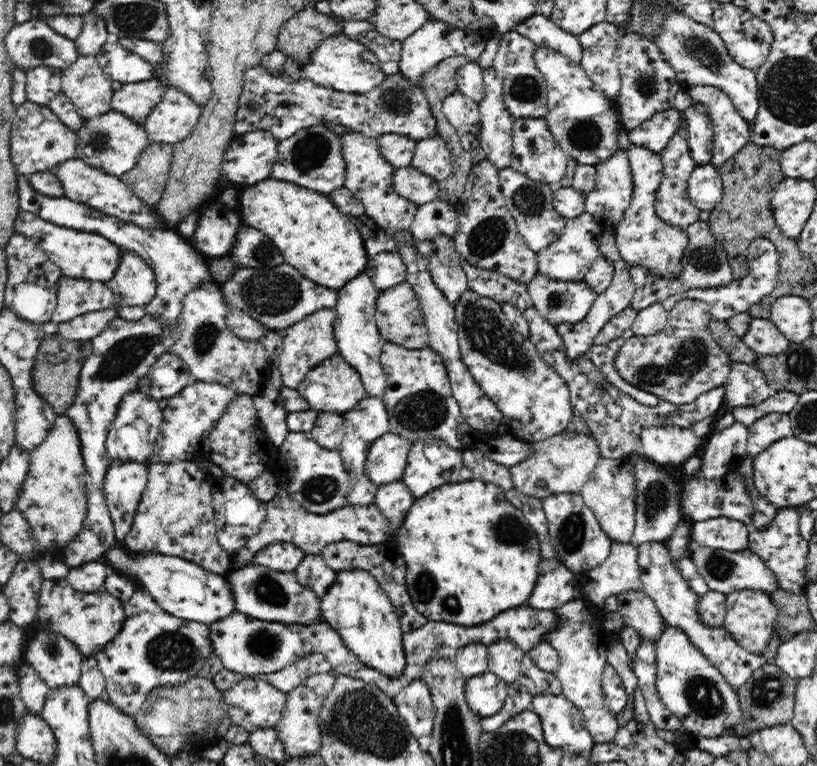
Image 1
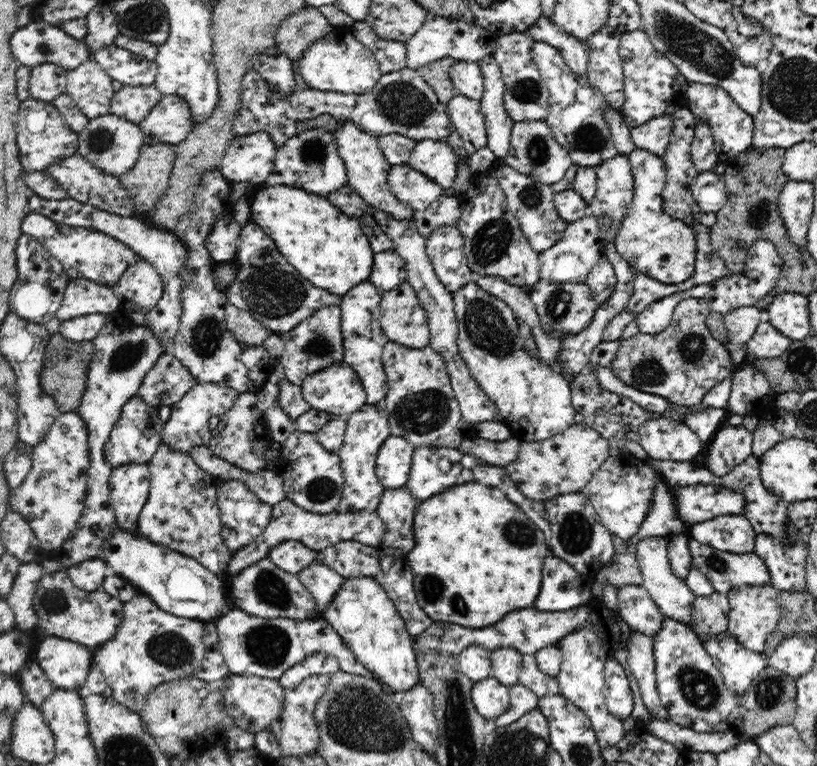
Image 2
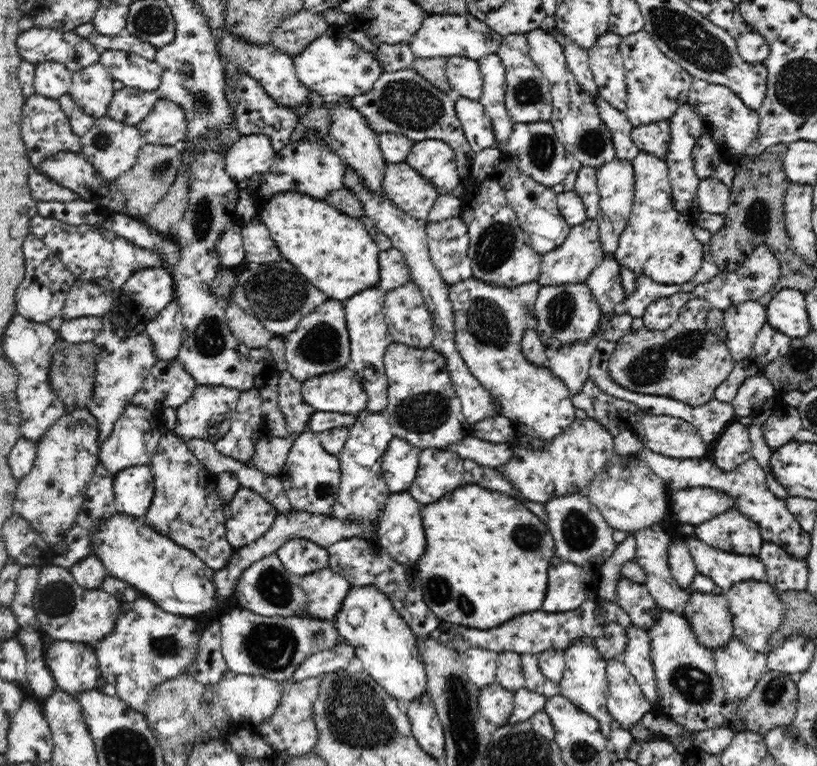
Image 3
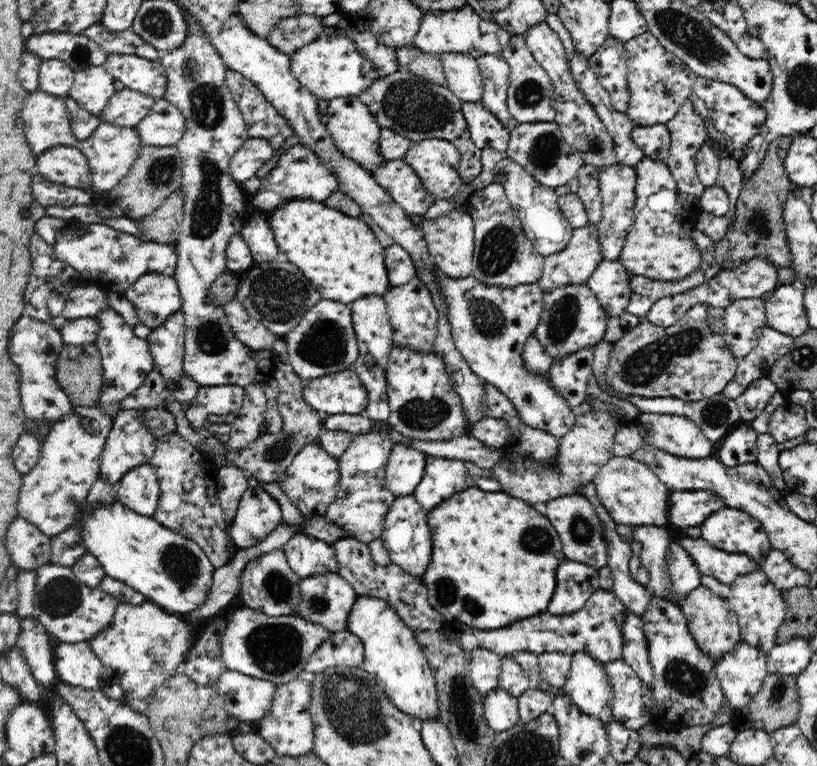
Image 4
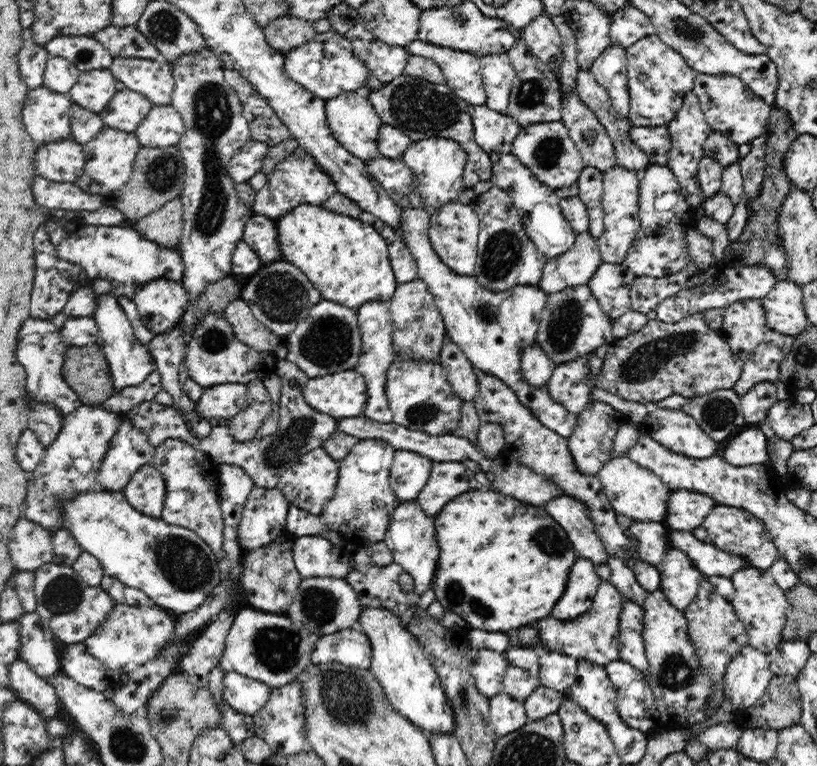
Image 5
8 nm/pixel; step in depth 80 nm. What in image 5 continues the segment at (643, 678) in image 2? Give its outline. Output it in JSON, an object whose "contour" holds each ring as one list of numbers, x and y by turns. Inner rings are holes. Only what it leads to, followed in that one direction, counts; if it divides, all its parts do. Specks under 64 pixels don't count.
{"contour":[[625,599,619,622,619,658,629,662,645,676,649,671,643,641,643,607]]}

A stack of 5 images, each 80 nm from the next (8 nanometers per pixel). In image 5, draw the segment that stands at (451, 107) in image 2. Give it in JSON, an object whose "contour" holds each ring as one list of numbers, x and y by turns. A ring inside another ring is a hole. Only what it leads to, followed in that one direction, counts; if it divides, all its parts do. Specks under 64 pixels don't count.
{"contour":[[485,104,470,105,470,117,472,117,472,125,475,129,475,143,480,149,485,152,500,153,501,155,511,152,513,141,521,130,514,117,494,112,494,110,488,109]]}

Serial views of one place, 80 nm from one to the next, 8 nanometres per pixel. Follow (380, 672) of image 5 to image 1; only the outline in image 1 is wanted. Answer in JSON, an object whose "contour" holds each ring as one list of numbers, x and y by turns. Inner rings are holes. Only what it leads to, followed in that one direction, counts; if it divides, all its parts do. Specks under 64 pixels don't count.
{"contour":[[336,570,336,578,321,598,323,622,334,628,345,645,366,666,388,676,400,676,404,670,404,647,400,619,390,597,376,578,365,570]]}

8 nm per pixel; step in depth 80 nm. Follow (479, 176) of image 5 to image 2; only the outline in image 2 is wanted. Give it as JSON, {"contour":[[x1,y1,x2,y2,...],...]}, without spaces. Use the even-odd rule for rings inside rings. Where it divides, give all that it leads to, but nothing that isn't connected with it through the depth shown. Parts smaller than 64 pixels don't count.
{"contour":[[406,67,383,74,378,85,364,94,342,94,331,90,316,90,311,86,300,90,294,88,292,92,284,94,252,69,243,78,241,107,236,115,233,130,237,135,267,133,278,148,297,134,297,122,314,120,320,114,330,114,338,121,350,121,363,132,376,138,397,133,416,142,428,138,446,140,454,130,445,105,436,99,434,90,418,72]]}

